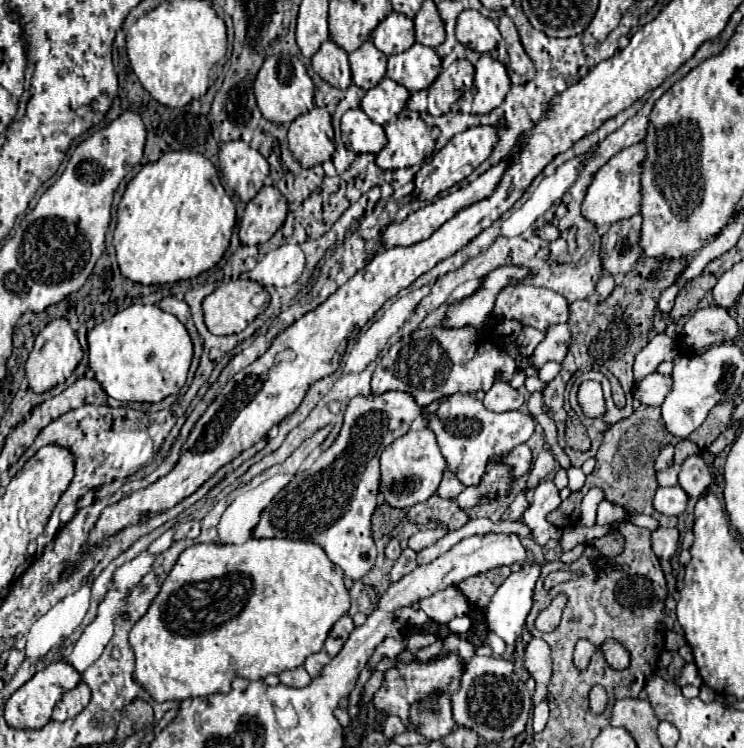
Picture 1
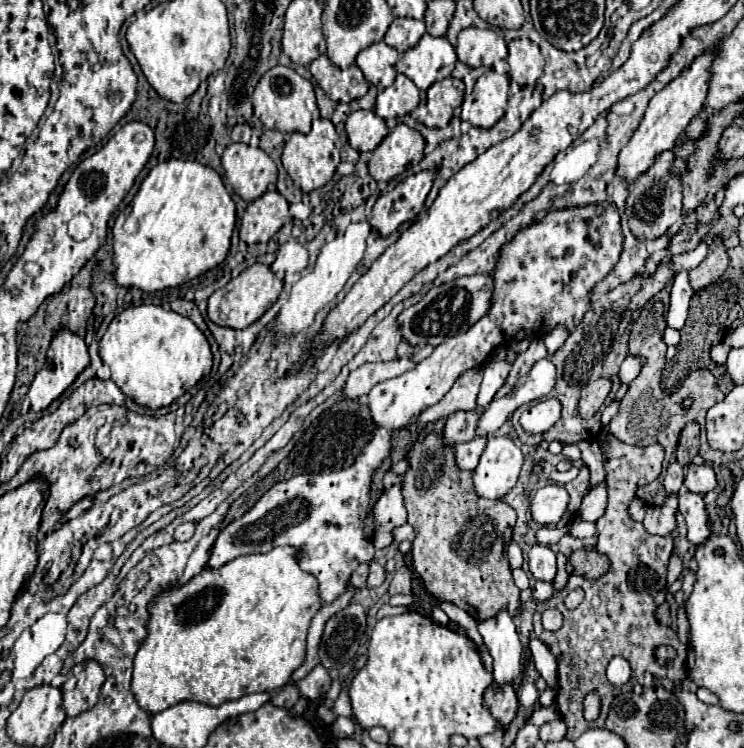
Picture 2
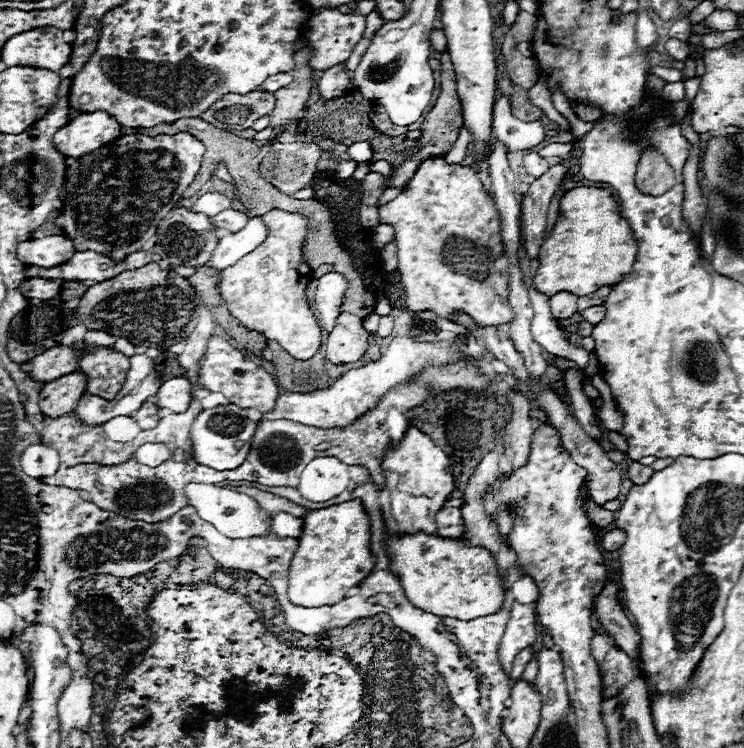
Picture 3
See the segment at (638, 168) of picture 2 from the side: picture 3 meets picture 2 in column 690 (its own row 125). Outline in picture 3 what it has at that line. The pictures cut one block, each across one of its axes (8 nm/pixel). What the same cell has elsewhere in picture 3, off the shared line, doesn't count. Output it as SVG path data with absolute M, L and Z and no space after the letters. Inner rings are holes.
M106 112L80 114L54 134L52 142L66 158L78 158L120 138L122 126Z

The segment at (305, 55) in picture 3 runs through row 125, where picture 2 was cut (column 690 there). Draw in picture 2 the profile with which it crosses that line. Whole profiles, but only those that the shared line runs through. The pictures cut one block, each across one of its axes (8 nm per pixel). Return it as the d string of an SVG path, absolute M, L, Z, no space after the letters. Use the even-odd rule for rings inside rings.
M714 238L712 244L708 246L708 256L702 260L702 264L688 272L690 286L694 288L694 292L700 292L702 288L718 282L726 270L728 270L726 248L720 238Z

